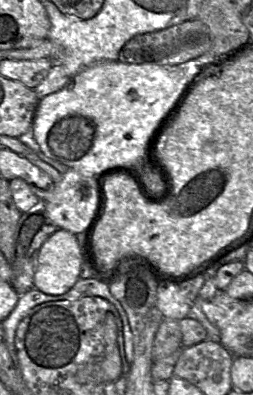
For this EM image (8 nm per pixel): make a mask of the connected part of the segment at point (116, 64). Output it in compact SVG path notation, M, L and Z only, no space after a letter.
M116 60L101 61L81 70L63 89L39 100L32 126L42 152L85 176L96 176L113 168L126 169L140 181L147 198L164 199L163 178L154 162L154 142L187 81L187 78L172 78L169 66L126 64Z

